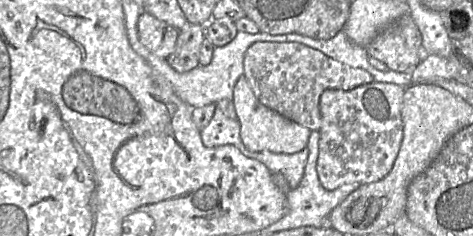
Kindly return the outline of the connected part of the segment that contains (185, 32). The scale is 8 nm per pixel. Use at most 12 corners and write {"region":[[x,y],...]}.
{"region":[[187,22],[166,58],[179,73],[197,67],[204,26]]}

